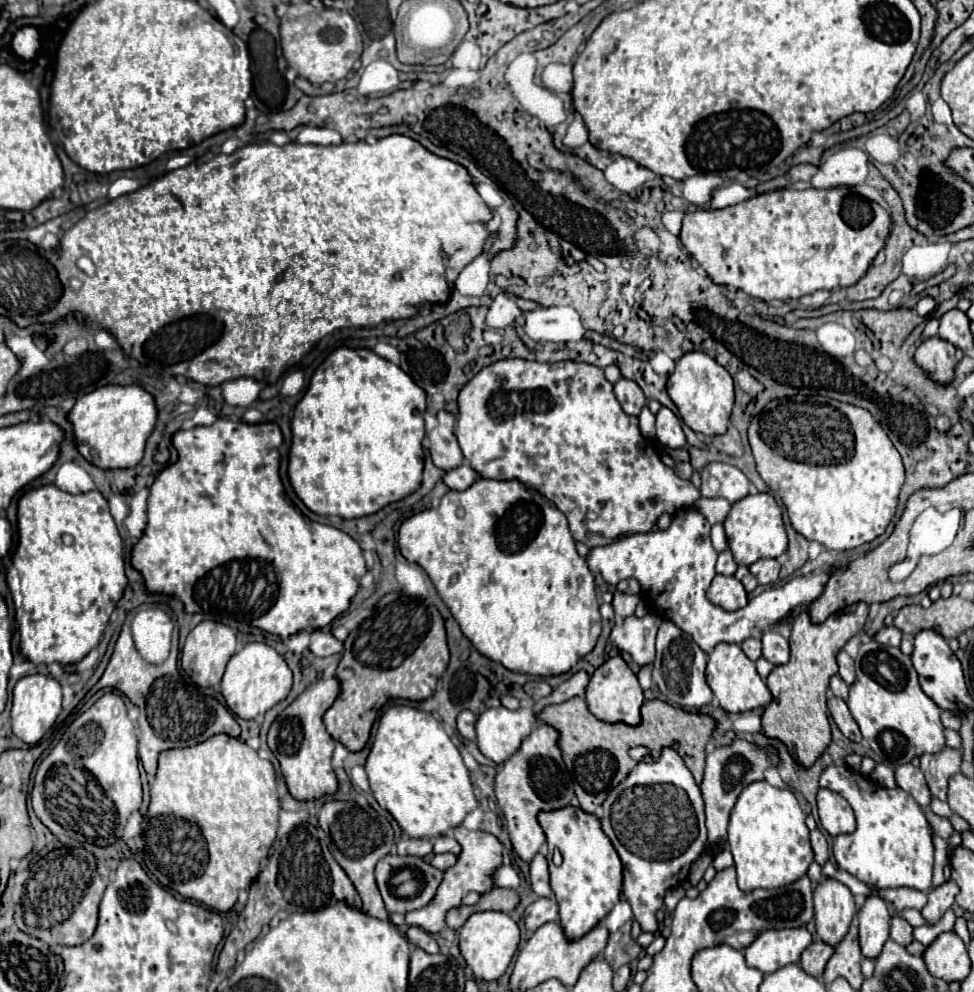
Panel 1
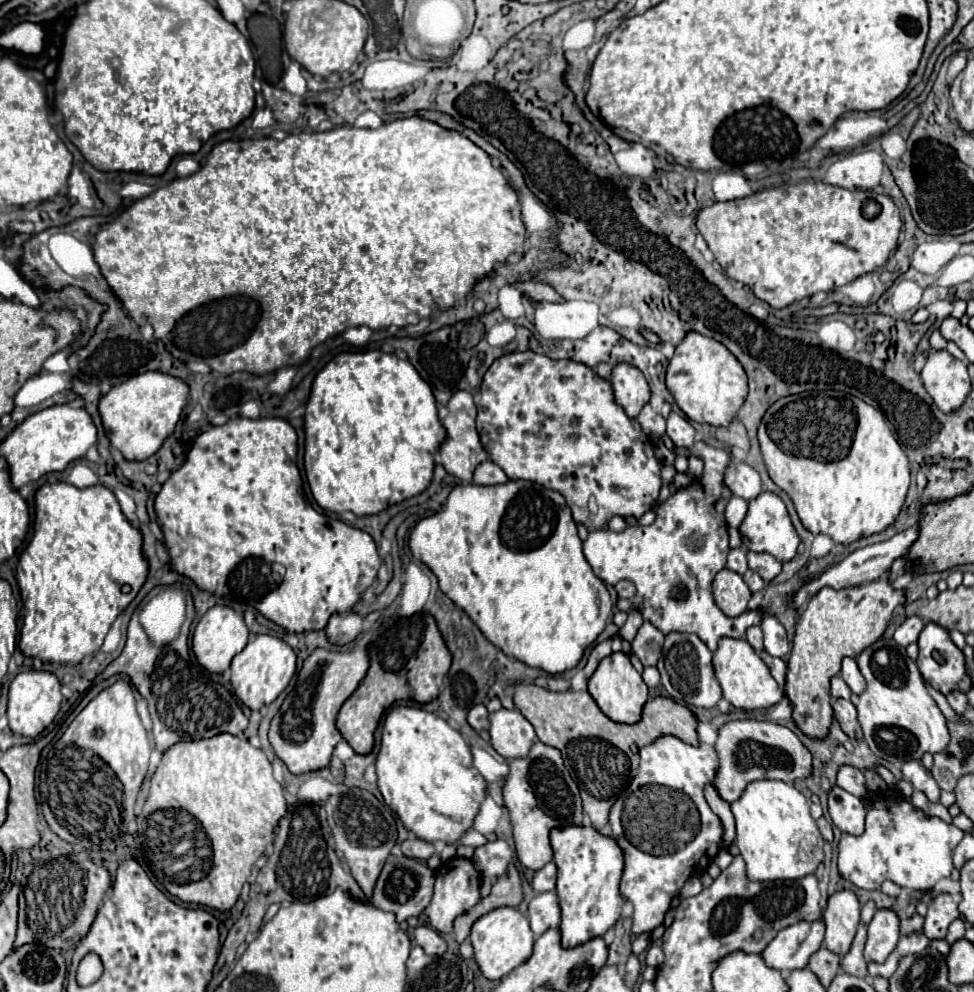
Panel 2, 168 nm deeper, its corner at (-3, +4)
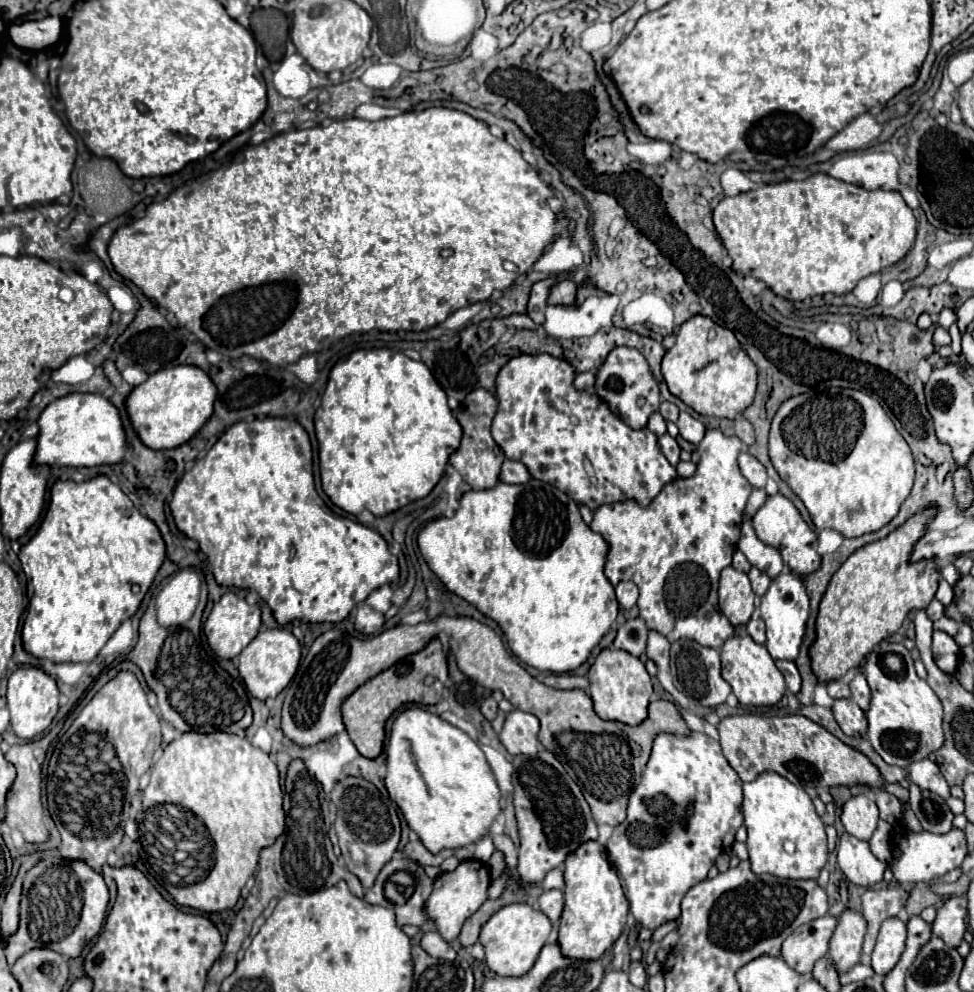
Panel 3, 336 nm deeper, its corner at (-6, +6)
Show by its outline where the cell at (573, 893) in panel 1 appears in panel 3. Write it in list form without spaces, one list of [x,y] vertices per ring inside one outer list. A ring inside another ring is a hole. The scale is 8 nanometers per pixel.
[[[586,841],[568,853],[564,861],[564,881],[564,911],[560,917],[558,945],[566,957],[600,959],[616,937],[620,937],[628,915],[628,899],[614,865],[608,861],[606,847],[598,841]]]

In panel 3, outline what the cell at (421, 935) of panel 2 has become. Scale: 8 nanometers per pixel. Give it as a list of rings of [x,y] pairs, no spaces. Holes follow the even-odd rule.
[[[432,931],[432,933],[426,933],[420,941],[420,947],[432,955],[432,957],[440,957],[440,959],[446,959],[446,961],[454,961],[456,957],[456,951],[440,937],[440,933]]]

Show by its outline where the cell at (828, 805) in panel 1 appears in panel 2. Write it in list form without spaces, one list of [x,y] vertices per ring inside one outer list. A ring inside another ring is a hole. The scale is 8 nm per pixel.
[[[833,787],[829,793],[829,815],[843,833],[861,835],[865,831],[865,803],[841,787]]]

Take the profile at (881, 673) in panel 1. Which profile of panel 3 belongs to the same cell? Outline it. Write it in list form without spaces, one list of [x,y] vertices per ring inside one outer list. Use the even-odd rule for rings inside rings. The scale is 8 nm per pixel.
[[[882,641],[872,653],[866,657],[866,679],[872,689],[870,707],[866,711],[868,717],[868,737],[874,747],[874,751],[890,765],[908,767],[912,761],[920,761],[940,749],[944,745],[944,733],[942,733],[942,705],[936,693],[930,689],[926,681],[922,681],[914,671],[914,661],[910,657],[910,651],[902,643],[888,643]]]

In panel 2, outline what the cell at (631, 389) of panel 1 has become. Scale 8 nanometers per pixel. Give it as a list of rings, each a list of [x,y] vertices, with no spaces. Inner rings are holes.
[[[617,363],[613,367],[611,387],[613,387],[613,401],[619,407],[623,407],[623,411],[629,417],[637,417],[639,411],[651,399],[651,391],[645,375],[629,363]]]

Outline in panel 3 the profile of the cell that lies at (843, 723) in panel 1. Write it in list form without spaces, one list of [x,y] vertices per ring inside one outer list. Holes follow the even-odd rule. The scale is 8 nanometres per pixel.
[[[836,699],[834,701],[834,719],[840,729],[850,737],[862,737],[866,733],[866,715],[852,699]]]

